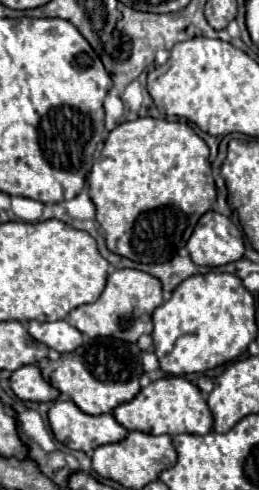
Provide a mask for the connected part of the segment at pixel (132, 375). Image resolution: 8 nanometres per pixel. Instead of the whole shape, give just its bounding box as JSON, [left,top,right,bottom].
[42,338,144,414]

